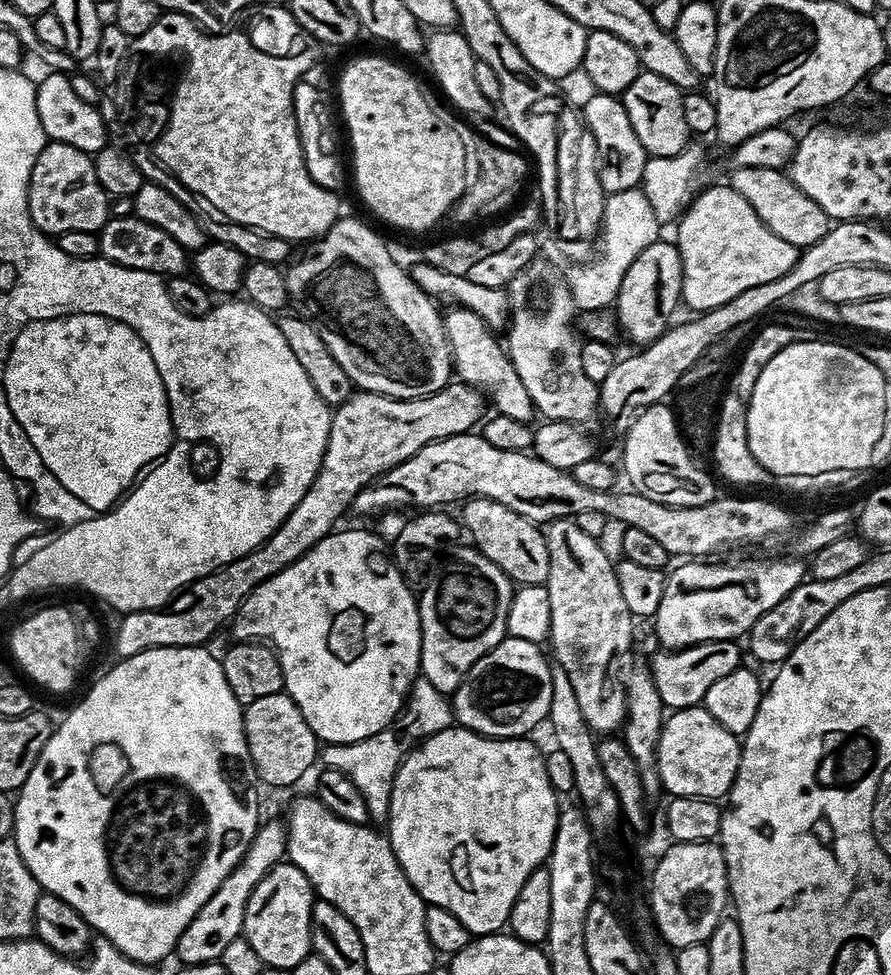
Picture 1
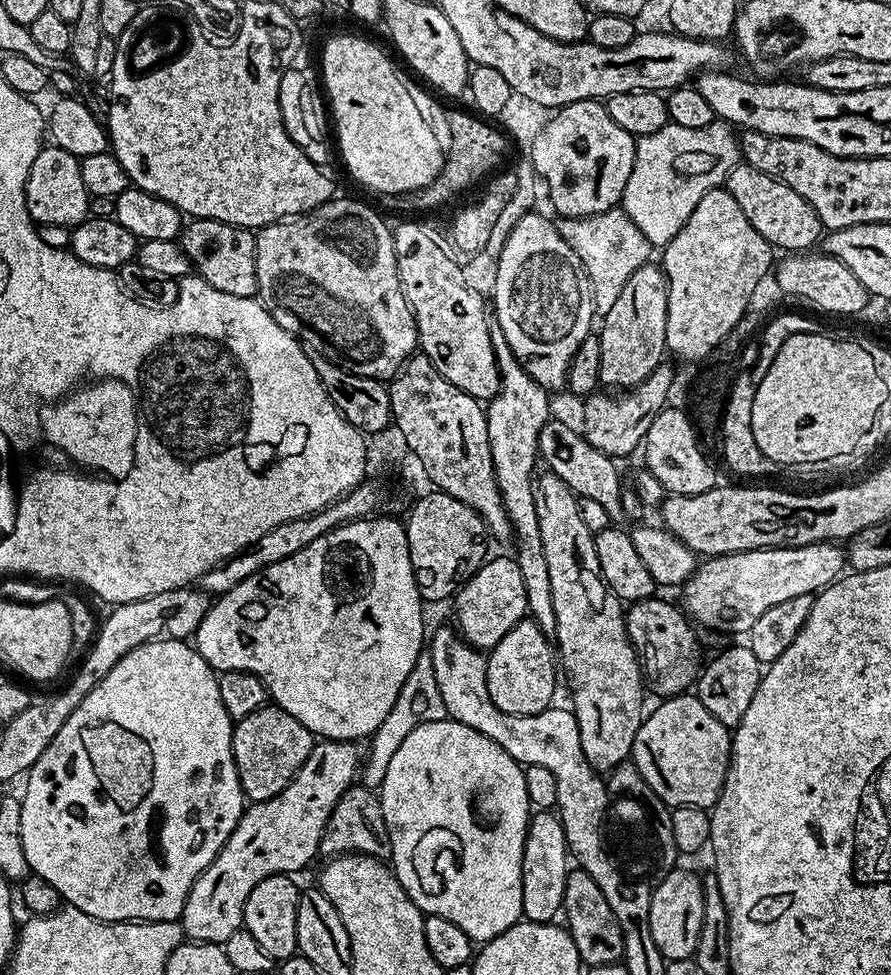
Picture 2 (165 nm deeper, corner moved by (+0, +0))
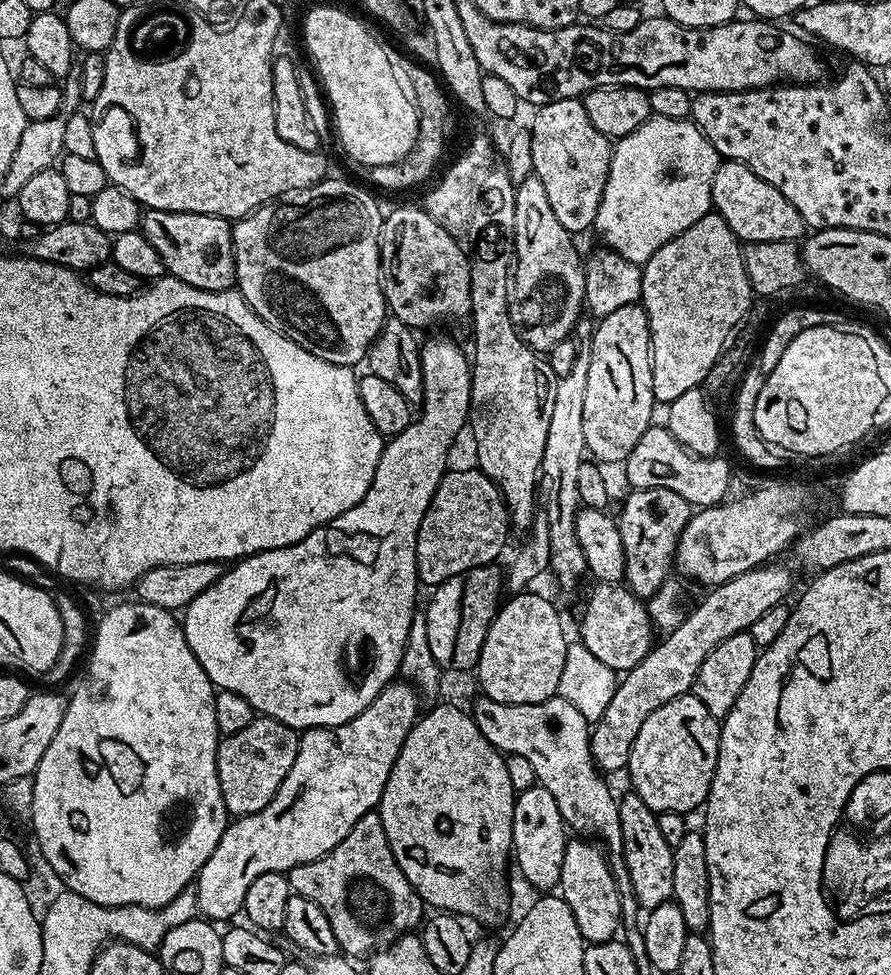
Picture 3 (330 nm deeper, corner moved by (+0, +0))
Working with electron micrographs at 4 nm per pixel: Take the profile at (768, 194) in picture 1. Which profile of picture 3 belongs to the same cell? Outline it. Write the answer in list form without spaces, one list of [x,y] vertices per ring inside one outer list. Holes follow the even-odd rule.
[[[721,159],[718,170],[714,170],[712,207],[719,216],[726,218],[726,226],[730,226],[744,244],[799,241],[806,232],[802,214],[798,214],[798,210],[794,210],[794,206],[790,206],[774,186],[770,186],[770,182],[762,182],[750,166],[737,160]]]

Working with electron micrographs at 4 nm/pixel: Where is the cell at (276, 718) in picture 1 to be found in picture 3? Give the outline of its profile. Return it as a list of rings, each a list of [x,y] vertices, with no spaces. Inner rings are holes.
[[[257,715],[250,726],[221,739],[216,748],[218,786],[229,817],[249,816],[262,810],[278,794],[278,786],[290,774],[294,758],[298,758],[301,733],[269,716]]]

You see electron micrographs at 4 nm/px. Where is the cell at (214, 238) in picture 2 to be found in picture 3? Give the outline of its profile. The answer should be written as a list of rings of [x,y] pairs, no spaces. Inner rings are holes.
[[[149,208],[141,215],[139,231],[158,250],[164,271],[204,292],[227,292],[236,283],[232,224],[220,216],[193,212],[163,212]]]

